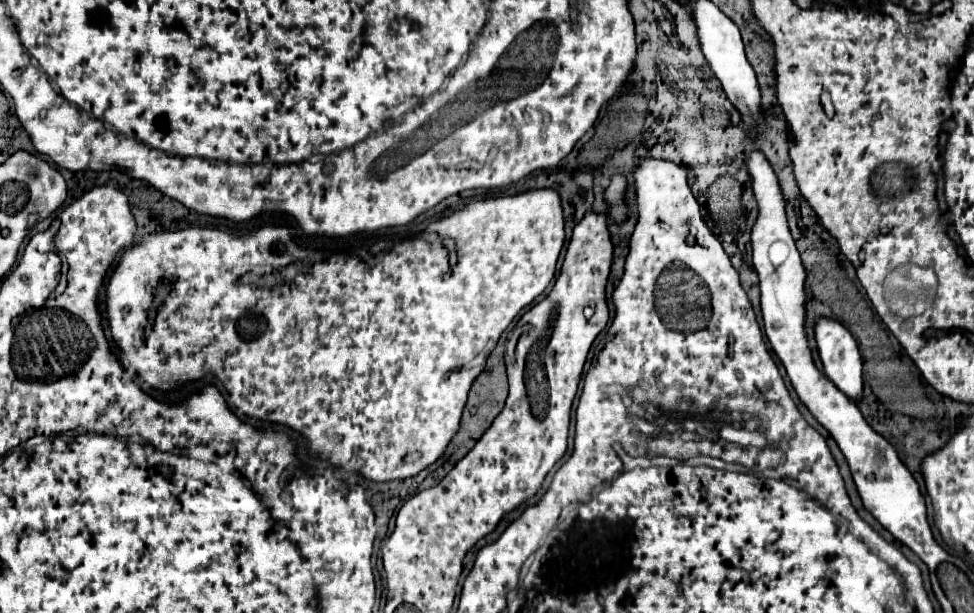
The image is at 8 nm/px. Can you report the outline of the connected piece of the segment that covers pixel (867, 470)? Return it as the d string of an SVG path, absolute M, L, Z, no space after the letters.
M752 151L748 155L748 173L752 177L754 195L760 209L758 221L752 227L752 249L754 249L754 269L760 277L762 317L764 317L766 337L774 353L778 355L778 359L784 363L800 401L806 403L806 407L812 411L818 423L824 429L828 429L828 433L836 439L838 447L842 449L864 507L880 521L884 529L888 529L898 541L910 547L930 567L928 547L940 547L940 545L934 541L930 525L926 521L926 503L918 483L914 481L906 465L902 465L894 447L882 435L870 429L862 413L858 413L858 407L854 405L854 401L850 401L832 381L828 381L828 377L824 377L812 361L810 347L806 343L806 331L804 331L806 271L802 267L794 239L788 231L786 213L784 213L784 197L780 193L778 179L768 159L764 157L764 153Z

